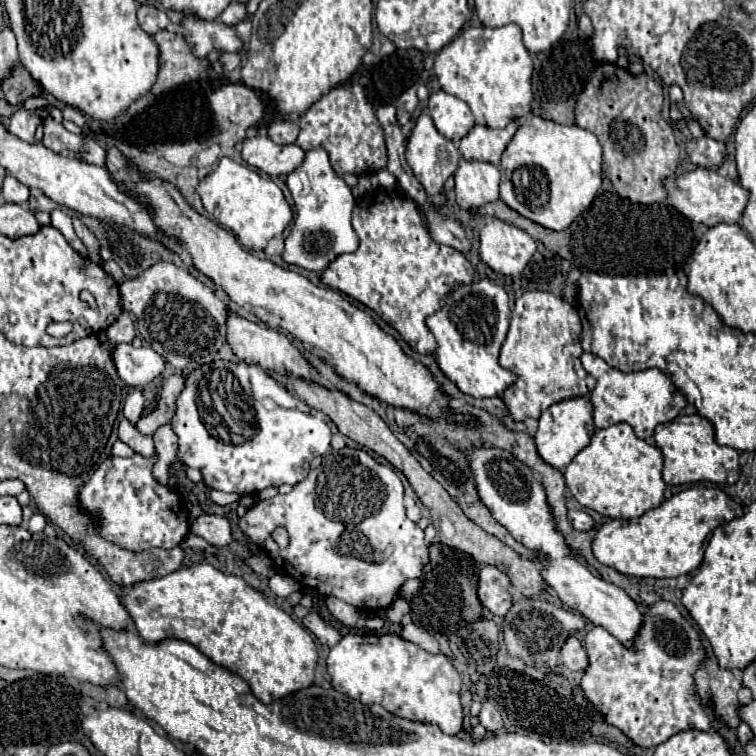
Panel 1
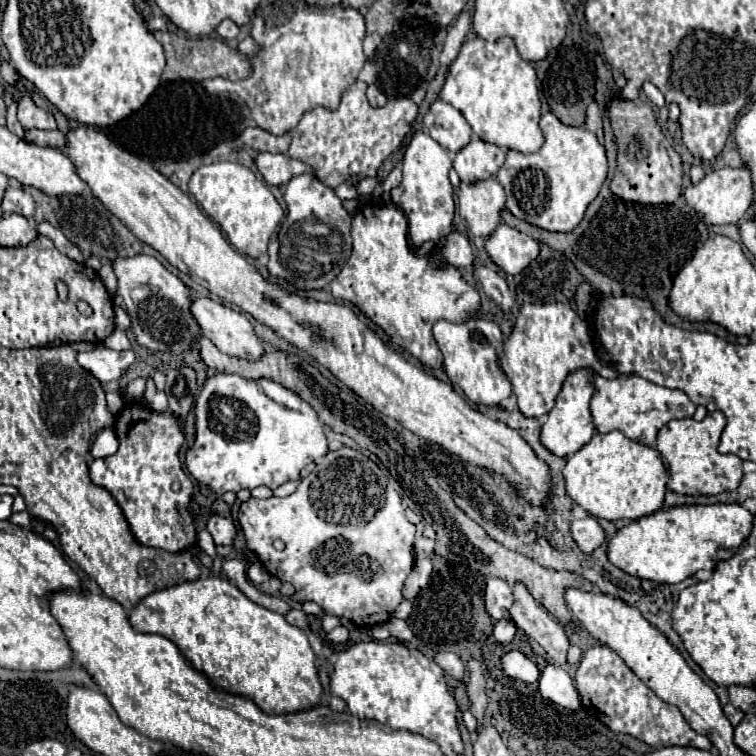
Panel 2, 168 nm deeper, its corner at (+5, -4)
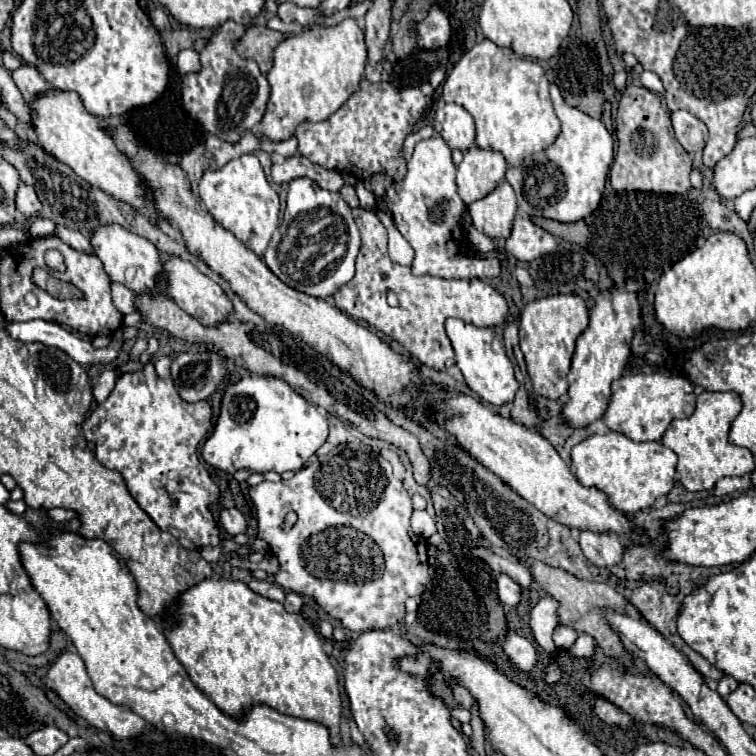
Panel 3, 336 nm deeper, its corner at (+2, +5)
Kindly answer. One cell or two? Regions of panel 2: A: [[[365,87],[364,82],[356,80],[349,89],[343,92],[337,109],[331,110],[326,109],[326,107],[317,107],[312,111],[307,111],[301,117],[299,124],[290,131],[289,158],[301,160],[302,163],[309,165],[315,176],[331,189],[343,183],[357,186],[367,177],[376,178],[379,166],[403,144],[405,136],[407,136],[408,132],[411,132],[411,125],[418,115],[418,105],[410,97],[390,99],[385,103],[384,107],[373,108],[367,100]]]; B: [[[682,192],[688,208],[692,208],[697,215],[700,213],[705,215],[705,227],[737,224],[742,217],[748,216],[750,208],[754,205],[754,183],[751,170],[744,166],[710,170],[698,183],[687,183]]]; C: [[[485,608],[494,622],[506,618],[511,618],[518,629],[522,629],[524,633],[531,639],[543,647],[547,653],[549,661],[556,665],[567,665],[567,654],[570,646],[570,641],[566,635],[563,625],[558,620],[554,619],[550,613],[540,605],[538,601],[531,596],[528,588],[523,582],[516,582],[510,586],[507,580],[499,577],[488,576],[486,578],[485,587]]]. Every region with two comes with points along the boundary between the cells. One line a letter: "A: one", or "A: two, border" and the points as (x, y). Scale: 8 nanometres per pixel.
A: one
B: one
C: two, border (512, 586), (513, 601), (509, 609), (510, 616)

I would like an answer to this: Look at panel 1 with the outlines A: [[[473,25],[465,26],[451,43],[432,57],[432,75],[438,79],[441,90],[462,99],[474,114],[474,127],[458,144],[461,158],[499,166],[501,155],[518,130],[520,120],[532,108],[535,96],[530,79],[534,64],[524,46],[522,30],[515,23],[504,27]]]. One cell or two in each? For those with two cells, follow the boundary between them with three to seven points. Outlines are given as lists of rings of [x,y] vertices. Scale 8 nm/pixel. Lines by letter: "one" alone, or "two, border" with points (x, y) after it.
A: two, border (519, 121), (511, 119), (503, 127), (492, 127), (480, 123), (475, 124)

